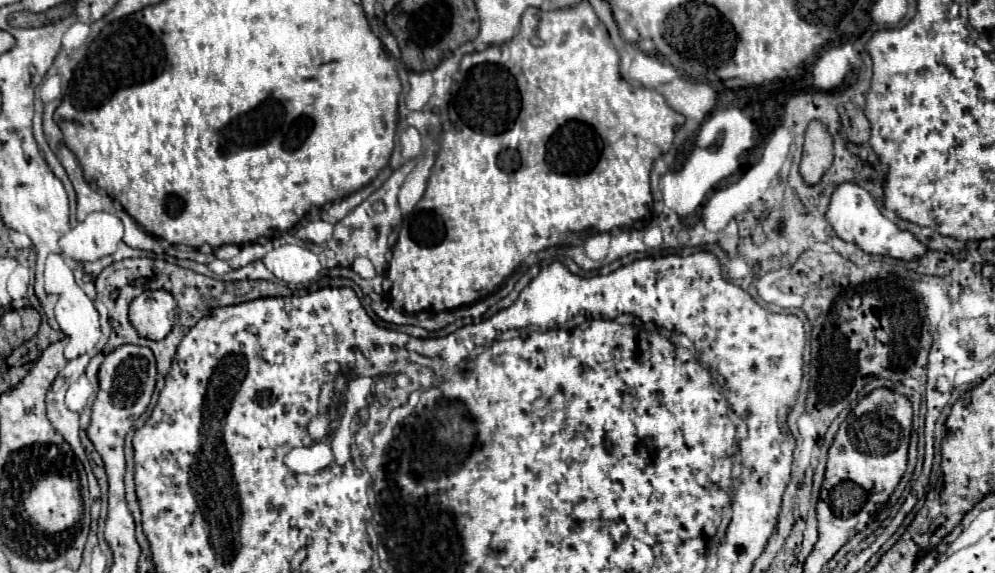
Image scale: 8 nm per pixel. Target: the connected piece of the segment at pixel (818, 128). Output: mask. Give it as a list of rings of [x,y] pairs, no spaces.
[[[816,119],[810,121],[806,129],[804,153],[800,163],[800,173],[804,181],[810,185],[818,183],[820,177],[826,173],[826,169],[832,165],[832,157],[834,157],[834,141],[826,125]]]

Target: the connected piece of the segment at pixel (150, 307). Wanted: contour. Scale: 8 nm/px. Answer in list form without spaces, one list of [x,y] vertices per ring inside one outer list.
[[[144,291],[130,303],[130,323],[140,337],[162,341],[174,327],[178,305],[168,291]]]

